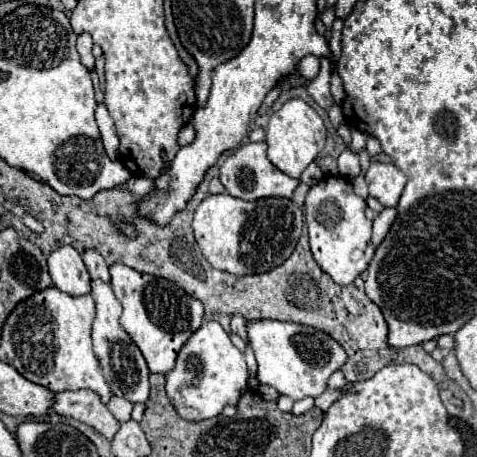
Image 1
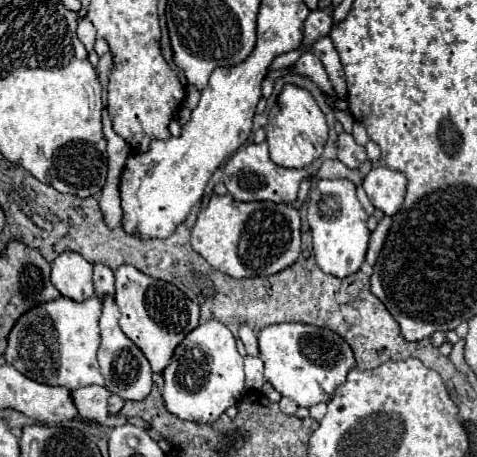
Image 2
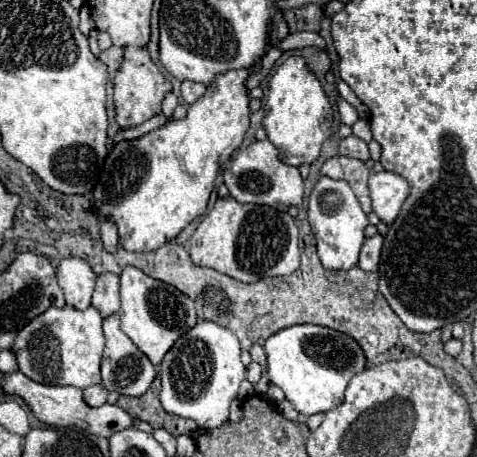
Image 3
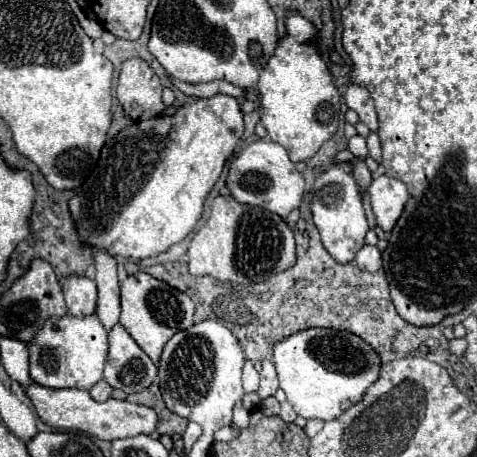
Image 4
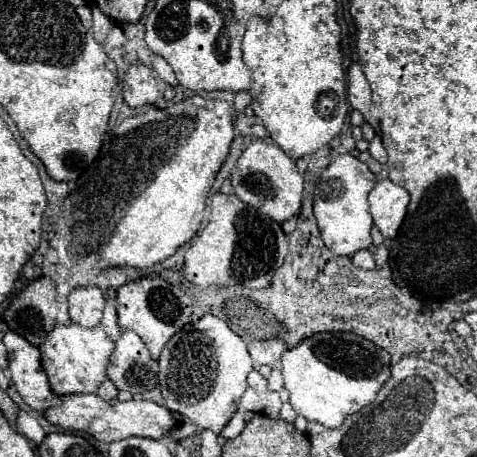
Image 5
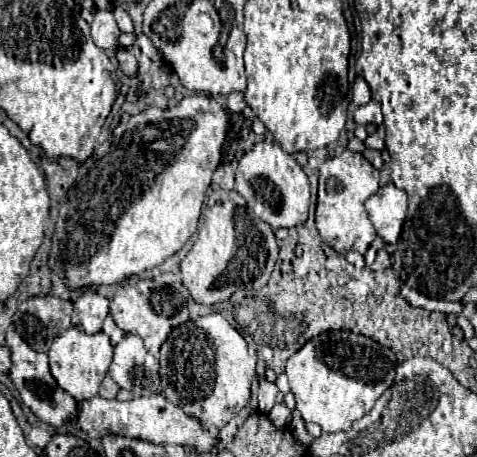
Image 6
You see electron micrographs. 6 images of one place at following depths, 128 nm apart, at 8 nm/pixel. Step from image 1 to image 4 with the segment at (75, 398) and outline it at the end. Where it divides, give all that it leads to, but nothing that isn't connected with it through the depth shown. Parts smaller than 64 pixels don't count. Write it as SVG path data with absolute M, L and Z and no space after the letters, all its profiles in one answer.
M100 380L100 382L94 384L88 392L90 392L90 396L92 396L96 402L104 402L104 400L110 398L110 394L112 394L112 386L110 386L108 382Z

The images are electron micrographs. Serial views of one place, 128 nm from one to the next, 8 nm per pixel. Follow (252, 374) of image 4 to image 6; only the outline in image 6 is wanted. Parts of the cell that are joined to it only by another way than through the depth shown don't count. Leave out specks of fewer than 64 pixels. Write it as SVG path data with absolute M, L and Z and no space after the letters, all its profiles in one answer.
M266 378L258 380L258 392L256 392L256 400L258 400L258 408L260 412L270 412L274 402L276 402L276 394L278 388L274 382L268 382Z

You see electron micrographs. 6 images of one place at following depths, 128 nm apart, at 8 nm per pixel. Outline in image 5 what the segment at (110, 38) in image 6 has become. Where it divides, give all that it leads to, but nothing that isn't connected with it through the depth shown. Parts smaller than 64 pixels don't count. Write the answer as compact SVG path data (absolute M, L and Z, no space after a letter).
M92 6L92 14L94 14L94 26L92 26L94 38L96 38L98 42L104 42L106 32L112 28L112 20L108 20L108 16L104 16L98 6Z

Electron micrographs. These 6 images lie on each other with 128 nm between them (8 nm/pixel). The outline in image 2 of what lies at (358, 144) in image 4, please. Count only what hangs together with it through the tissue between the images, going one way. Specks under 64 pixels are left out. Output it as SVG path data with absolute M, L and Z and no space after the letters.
M342 132L338 136L338 160L346 164L348 168L358 168L364 160L368 160L364 146L358 146L352 138L352 134Z

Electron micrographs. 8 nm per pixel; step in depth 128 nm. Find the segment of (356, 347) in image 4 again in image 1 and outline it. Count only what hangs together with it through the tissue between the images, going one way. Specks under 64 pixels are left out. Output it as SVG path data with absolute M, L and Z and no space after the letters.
M280 320L248 322L248 346L254 350L258 362L258 382L276 388L280 394L288 394L292 400L302 400L306 396L316 398L322 394L328 376L348 358L344 348L340 348L340 344L336 344L328 334L310 326Z

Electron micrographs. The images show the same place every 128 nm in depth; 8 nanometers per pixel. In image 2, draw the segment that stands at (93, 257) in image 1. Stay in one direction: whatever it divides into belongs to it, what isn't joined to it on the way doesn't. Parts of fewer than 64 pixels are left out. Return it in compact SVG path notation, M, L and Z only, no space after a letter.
M100 262L94 264L94 290L96 290L96 296L100 298L104 294L114 296L114 272L106 264L100 264Z

